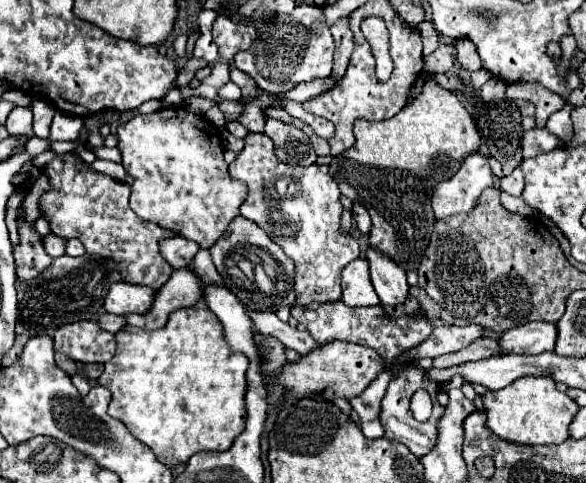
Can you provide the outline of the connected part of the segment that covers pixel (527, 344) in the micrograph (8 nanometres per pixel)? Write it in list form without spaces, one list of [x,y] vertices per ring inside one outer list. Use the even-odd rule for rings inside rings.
[[[534,321],[506,331],[500,339],[504,353],[526,353],[536,355],[544,351],[554,351],[558,329],[554,323]]]

